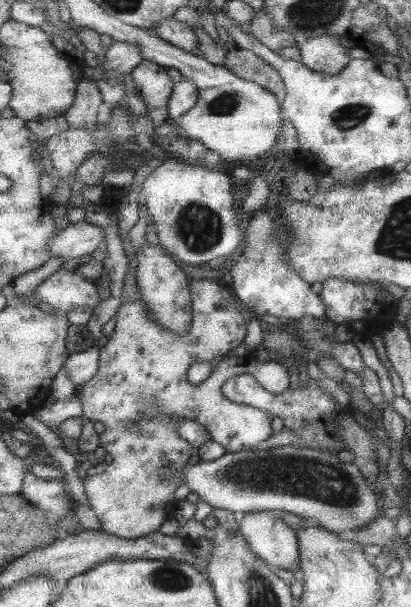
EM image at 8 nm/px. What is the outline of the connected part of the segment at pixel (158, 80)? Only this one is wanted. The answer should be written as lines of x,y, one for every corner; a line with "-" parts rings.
143,60
130,74
140,90
146,105
146,114
154,125
154,133
168,119
168,102
173,90
169,67

